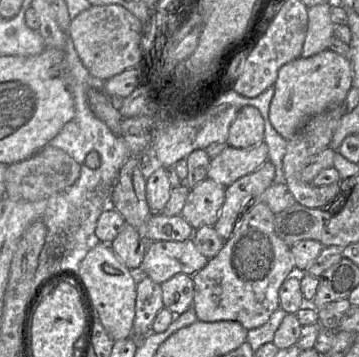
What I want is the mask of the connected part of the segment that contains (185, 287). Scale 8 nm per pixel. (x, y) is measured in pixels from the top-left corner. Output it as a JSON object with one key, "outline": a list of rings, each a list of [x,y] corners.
{"outline":[[[178,274],[161,284],[164,307],[180,315],[193,305],[193,276]]]}

